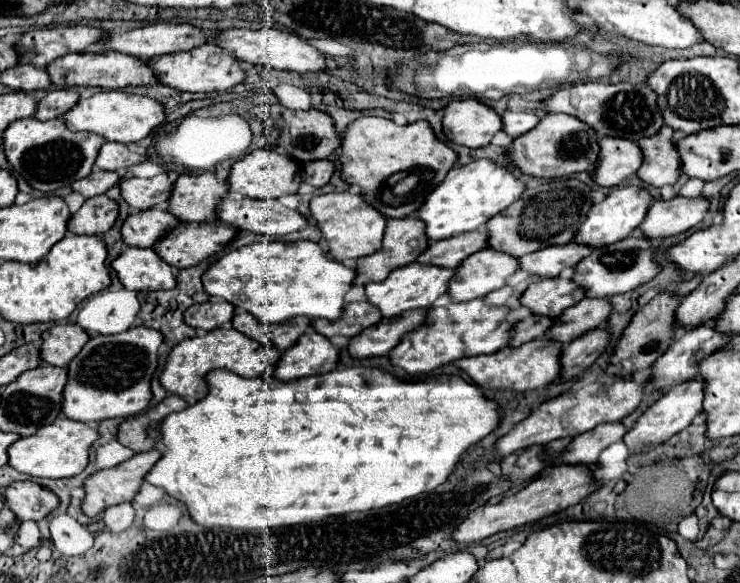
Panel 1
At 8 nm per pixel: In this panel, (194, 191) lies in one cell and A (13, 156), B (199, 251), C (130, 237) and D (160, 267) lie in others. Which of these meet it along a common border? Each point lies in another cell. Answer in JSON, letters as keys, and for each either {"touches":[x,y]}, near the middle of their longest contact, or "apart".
{"A":"apart","B":{"touches":[197,221]},"C":{"touches":[172,214]},"D":"apart"}

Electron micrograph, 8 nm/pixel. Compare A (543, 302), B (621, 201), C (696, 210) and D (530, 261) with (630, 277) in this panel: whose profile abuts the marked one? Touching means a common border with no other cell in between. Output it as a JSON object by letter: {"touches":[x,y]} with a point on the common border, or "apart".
{"A":{"touches":[579,286]},"B":{"touches":[614,242]},"C":{"touches":[645,236]},"D":{"touches":[583,258]}}

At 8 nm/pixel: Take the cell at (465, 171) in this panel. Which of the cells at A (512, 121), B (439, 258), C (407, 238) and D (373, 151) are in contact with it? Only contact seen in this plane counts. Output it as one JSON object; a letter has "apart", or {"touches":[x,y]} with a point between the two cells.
{"A":"apart","B":{"touches":[458,234]},"C":{"touches":[424,228]},"D":{"touches":[433,189]}}

